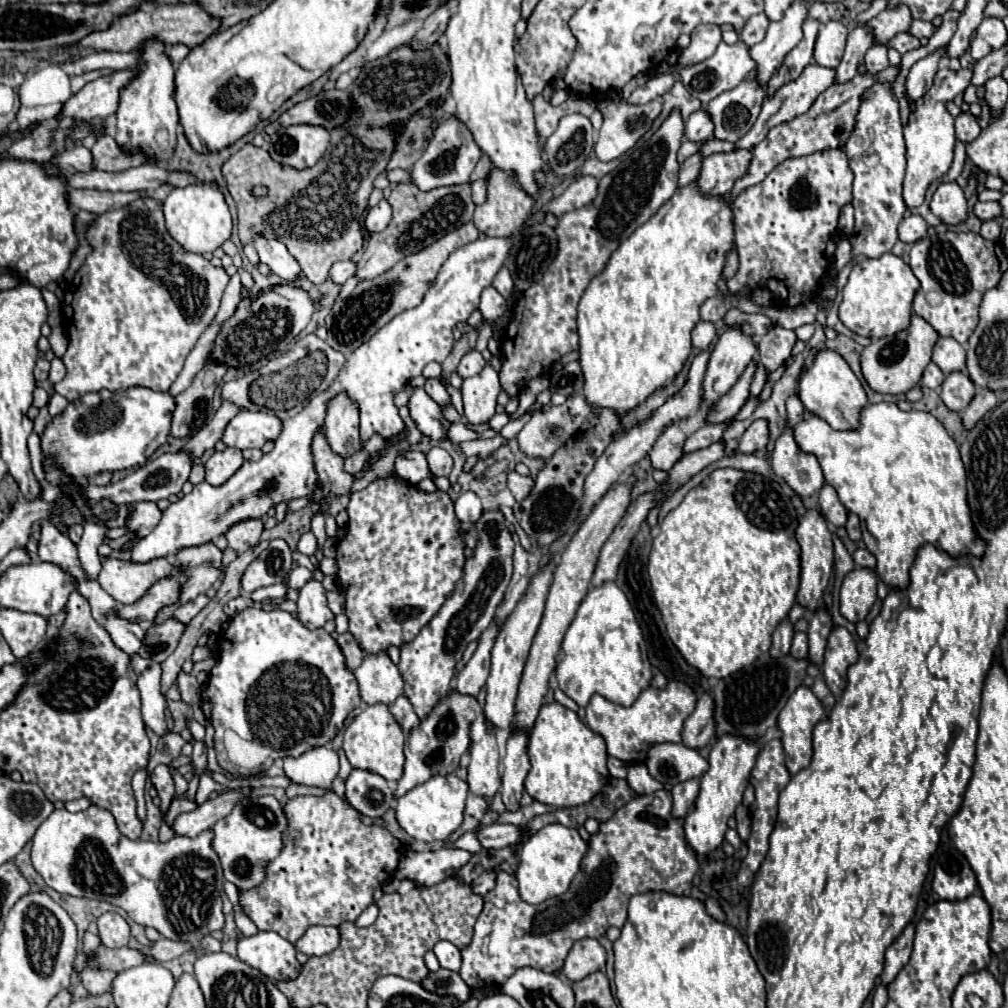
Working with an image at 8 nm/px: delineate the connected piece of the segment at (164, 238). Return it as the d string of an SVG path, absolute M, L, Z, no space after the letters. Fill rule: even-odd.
M140 196L124 208L100 214L86 228L86 242L92 252L76 272L62 306L62 326L68 336L68 350L62 356L66 376L54 384L54 390L66 400L76 400L86 392L102 388L126 390L130 386L146 386L168 392L184 368L186 356L220 308L220 298L230 276L222 266L216 268L200 254L184 250L168 234L162 206L156 198Z

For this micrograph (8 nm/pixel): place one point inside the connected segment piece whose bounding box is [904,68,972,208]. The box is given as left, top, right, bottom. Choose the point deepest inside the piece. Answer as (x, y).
(929, 136)

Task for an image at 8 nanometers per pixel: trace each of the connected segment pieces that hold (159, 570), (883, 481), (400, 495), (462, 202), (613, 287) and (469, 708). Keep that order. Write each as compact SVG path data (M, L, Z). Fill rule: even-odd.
M106 558L98 574L98 584L120 604L134 604L140 600L158 580L168 578L174 566L166 558L156 558L154 562L124 562L116 558Z
M894 402L868 404L860 410L858 430L834 430L820 416L806 410L802 420L792 426L798 448L814 454L822 466L824 482L830 484L848 512L856 514L872 538L862 538L866 548L874 554L878 566L876 574L888 584L906 588L908 570L916 558L920 544L930 542L952 556L984 554L984 542L974 534L970 510L966 504L966 470L960 460L958 444L950 438L944 426L928 412L900 410Z
M388 476L388 478L374 480L372 484L368 484L360 492L354 492L346 510L348 510L350 520L346 524L348 528L346 528L344 538L336 546L336 564L338 564L338 582L340 582L340 588L342 588L344 598L346 598L344 614L348 616L348 624L350 624L348 632L354 636L354 640L358 642L358 646L366 654L386 652L390 646L398 646L400 648L400 646L412 642L418 636L418 632L438 614L440 606L446 602L448 596L452 596L452 592L456 588L456 582L464 574L464 564L466 564L464 548L466 548L466 540L464 540L464 534L462 534L462 528L460 528L460 520L458 520L458 516L454 512L454 502L452 502L452 498L446 492L440 492L440 490L436 490L436 492L422 492L420 488L416 488L414 484L406 482L400 476Z
M396 184L392 194L388 196L388 202L394 210L392 222L386 230L374 234L368 242L368 248L364 254L356 260L356 278L358 280L372 280L386 270L390 270L396 262L400 262L406 254L416 254L428 246L432 246L438 238L442 238L442 232L446 234L450 226L462 226L472 220L474 214L474 202L470 198L470 184L454 184L454 186L442 186L428 192L418 190L414 184Z
M698 180L690 182L688 186L682 186L674 192L674 196L646 222L642 224L628 240L624 240L616 252L610 256L606 268L602 274L592 278L590 286L586 288L580 304L578 304L578 334L580 334L580 364L584 372L584 398L590 402L590 406L604 406L614 408L618 414L624 414L638 404L642 404L656 388L666 386L674 380L674 376L680 372L682 364L690 356L692 344L690 344L690 332L700 322L700 306L706 298L718 294L718 280L722 278L724 264L728 260L728 252L734 246L734 214L732 214L732 202L726 196L708 196L700 190Z
M450 690L448 696L442 698L442 702L430 712L430 716L422 720L414 730L410 730L410 736L404 746L404 756L406 756L404 776L398 780L394 792L396 800L402 798L406 792L410 792L414 786L426 782L428 778L436 774L452 774L458 768L460 756L468 750L470 744L468 736L470 724L478 714L480 714L480 704L476 698L458 698L458 694Z

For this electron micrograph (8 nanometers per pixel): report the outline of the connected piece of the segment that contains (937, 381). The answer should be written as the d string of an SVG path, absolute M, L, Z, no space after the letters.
M930 362L930 364L926 366L926 370L924 370L924 376L922 376L922 386L932 388L932 390L938 390L938 388L942 386L944 378L946 378L946 376L942 374L942 370L938 370L938 366L936 366L934 362Z

